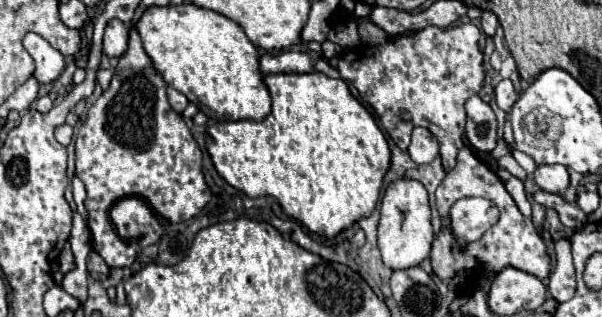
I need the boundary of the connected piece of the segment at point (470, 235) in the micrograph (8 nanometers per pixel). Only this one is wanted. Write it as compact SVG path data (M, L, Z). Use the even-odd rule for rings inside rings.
M466 197L454 203L450 217L458 243L466 245L478 241L498 221L498 207L482 197Z

